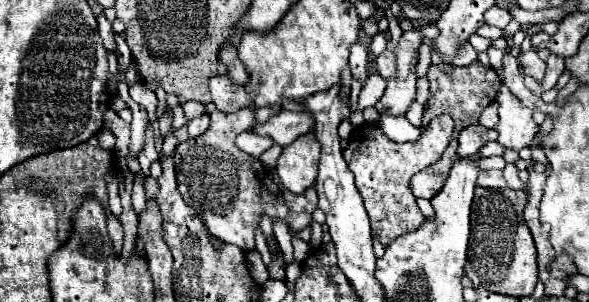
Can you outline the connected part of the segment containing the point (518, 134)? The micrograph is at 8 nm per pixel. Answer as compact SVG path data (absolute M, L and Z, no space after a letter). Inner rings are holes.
M502 84L498 96L500 122L496 126L498 142L512 150L522 150L532 142L538 132L538 124L532 120L532 110L526 108L508 88Z

